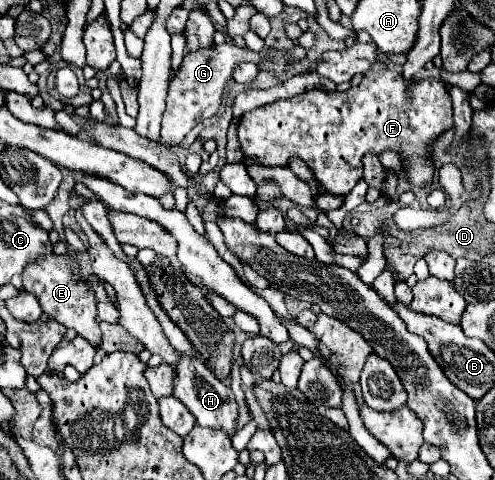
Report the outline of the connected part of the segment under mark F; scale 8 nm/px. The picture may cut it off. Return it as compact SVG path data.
M370 69L370 71L366 71L364 77L368 77L368 85L360 83L358 87L350 87L346 93L312 89L312 91L304 91L304 93L300 93L300 95L294 95L294 97L290 97L290 99L278 99L278 101L274 101L274 103L268 103L268 105L244 113L242 119L240 119L240 125L238 125L238 139L240 139L242 153L244 153L246 157L250 157L254 163L262 165L262 167L288 167L288 163L290 163L292 157L300 157L300 159L310 167L310 171L314 173L316 181L318 181L328 193L332 193L332 195L348 195L348 193L354 189L354 185L362 179L362 167L364 167L364 165L362 165L362 157L364 157L366 153L378 155L378 153L390 149L390 151L396 151L396 153L400 155L400 159L404 161L404 165L406 165L406 177L408 177L408 181L410 181L412 185L416 185L416 187L430 187L430 183L434 181L434 163L432 163L432 159L430 159L430 145L432 145L442 133L446 133L448 129L452 129L452 125L454 125L454 121L452 121L452 101L450 101L450 93L448 93L446 85L444 85L442 81L438 81L438 79L432 79L432 77L430 77L430 79L420 79L420 81L406 81L400 73L396 73L396 71L392 71L392 69Z

